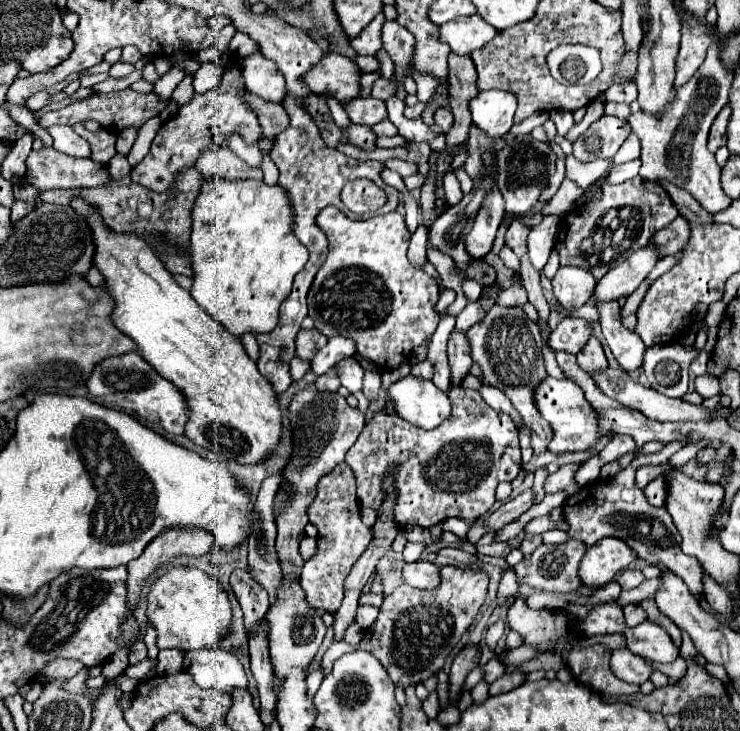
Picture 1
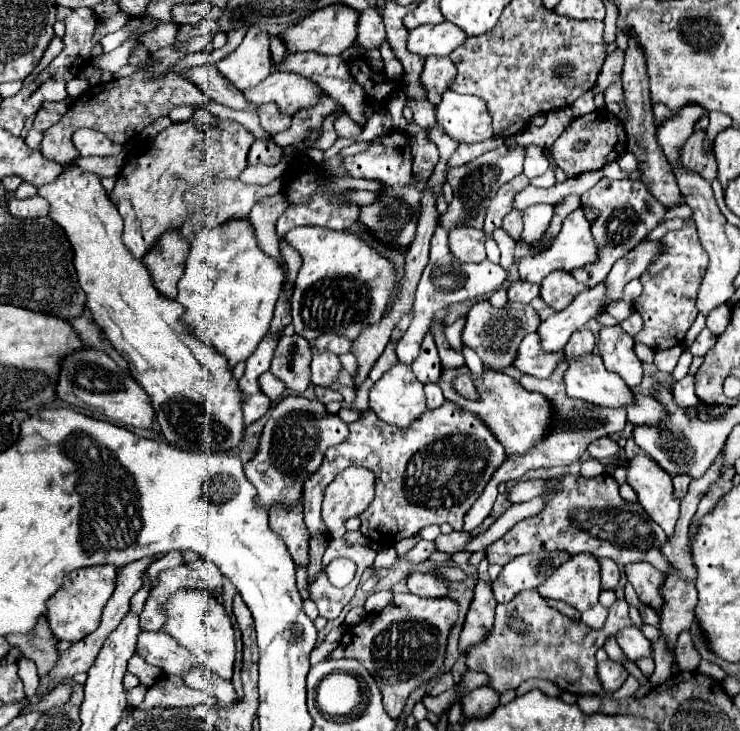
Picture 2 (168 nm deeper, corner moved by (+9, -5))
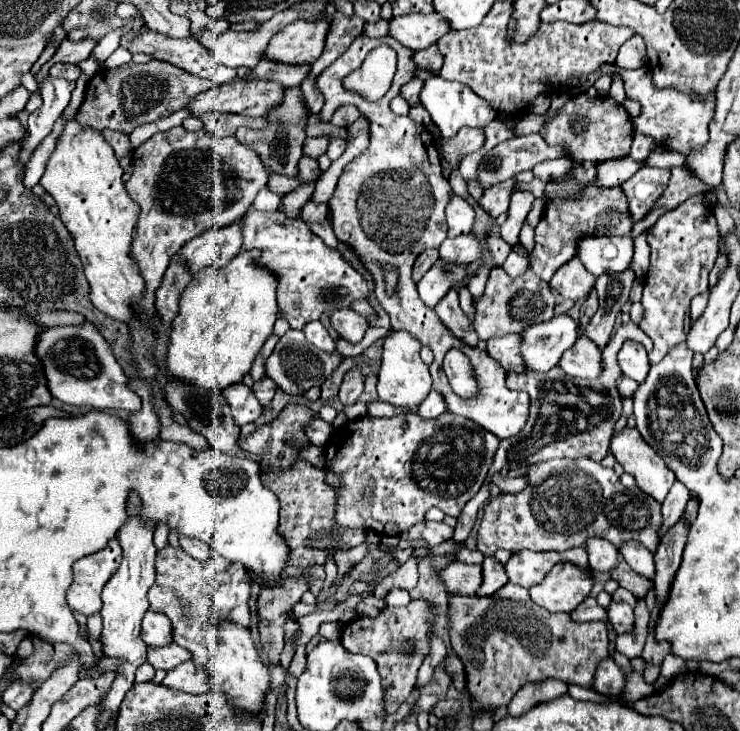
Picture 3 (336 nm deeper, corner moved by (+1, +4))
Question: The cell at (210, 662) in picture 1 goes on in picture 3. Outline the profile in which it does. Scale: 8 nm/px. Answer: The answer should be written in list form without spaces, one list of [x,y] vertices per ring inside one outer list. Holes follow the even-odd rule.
[[[147,611],[141,625],[141,639],[149,647],[167,647],[173,643],[173,629],[165,615]]]

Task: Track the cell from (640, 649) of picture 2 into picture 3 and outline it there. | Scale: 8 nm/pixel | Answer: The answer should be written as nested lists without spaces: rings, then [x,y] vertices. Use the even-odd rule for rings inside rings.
[[[611,603],[607,607],[607,615],[619,635],[633,631],[633,611],[627,603]]]

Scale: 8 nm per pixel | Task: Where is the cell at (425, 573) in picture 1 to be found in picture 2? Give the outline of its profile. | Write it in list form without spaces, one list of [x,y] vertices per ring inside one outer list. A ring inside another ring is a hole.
[[[413,572],[407,578],[407,586],[411,594],[417,594],[421,598],[445,598],[447,596],[447,582],[435,574]]]

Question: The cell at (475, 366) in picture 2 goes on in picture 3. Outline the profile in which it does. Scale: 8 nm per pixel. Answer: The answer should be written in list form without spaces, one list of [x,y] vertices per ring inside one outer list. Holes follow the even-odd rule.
[[[461,287],[459,299],[461,299],[461,309],[463,309],[463,313],[465,313],[467,319],[473,323],[473,321],[475,321],[475,305],[473,305],[473,299],[471,299],[467,287]]]

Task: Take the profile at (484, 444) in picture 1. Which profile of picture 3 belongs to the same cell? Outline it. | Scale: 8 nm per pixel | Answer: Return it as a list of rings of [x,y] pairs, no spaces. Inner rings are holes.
[[[415,411],[392,417],[366,415],[355,419],[345,429],[339,429],[325,447],[327,469],[341,479],[341,485],[335,489],[337,525],[369,529],[379,535],[401,535],[409,531],[409,527],[421,523],[431,507],[457,517],[465,503],[483,485],[497,447],[497,435],[477,427],[471,419],[453,415],[451,411],[445,411],[437,419],[421,419]]]

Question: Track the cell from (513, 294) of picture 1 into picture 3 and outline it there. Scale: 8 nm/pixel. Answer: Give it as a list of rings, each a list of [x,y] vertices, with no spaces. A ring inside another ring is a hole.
[[[573,161],[573,171],[565,177],[575,177],[583,185],[587,185],[583,197],[579,201],[561,201],[553,199],[547,201],[545,215],[535,227],[535,247],[533,247],[533,261],[531,269],[541,281],[551,281],[553,273],[575,257],[575,245],[577,239],[587,235],[627,235],[633,227],[627,211],[625,195],[621,193],[621,187],[599,187],[595,185],[595,163],[591,161]]]

